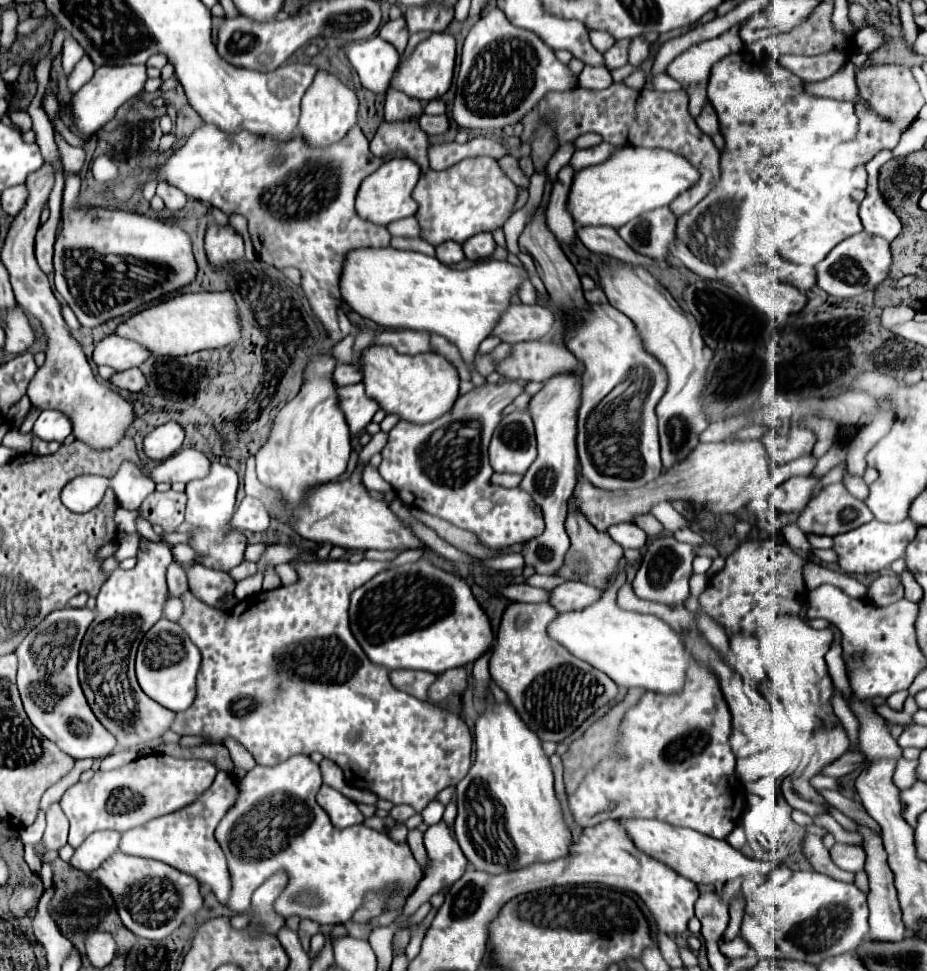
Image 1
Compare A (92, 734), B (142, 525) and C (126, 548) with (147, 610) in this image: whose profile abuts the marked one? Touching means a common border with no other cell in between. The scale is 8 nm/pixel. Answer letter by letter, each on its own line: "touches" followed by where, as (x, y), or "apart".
A: touches (87, 629)
B: touches (148, 539)
C: touches (138, 542)

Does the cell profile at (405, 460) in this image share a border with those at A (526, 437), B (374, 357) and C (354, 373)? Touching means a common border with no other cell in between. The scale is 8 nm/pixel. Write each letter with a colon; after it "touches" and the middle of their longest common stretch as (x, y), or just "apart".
A: touches (490, 442)
B: touches (434, 418)
C: apart

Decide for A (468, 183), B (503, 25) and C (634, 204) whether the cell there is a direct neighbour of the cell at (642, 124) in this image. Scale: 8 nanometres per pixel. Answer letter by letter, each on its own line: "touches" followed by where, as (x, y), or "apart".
A: apart
B: touches (556, 91)
C: touches (671, 152)

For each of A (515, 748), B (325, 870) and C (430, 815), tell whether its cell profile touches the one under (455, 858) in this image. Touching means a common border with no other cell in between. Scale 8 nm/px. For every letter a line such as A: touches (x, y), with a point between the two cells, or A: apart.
A: touches (460, 846)
B: touches (415, 888)
C: touches (433, 824)

